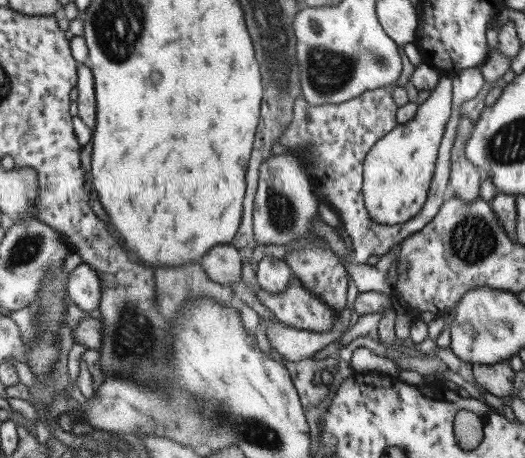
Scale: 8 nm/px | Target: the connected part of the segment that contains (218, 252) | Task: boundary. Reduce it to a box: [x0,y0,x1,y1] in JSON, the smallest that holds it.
[199,243,241,288]

